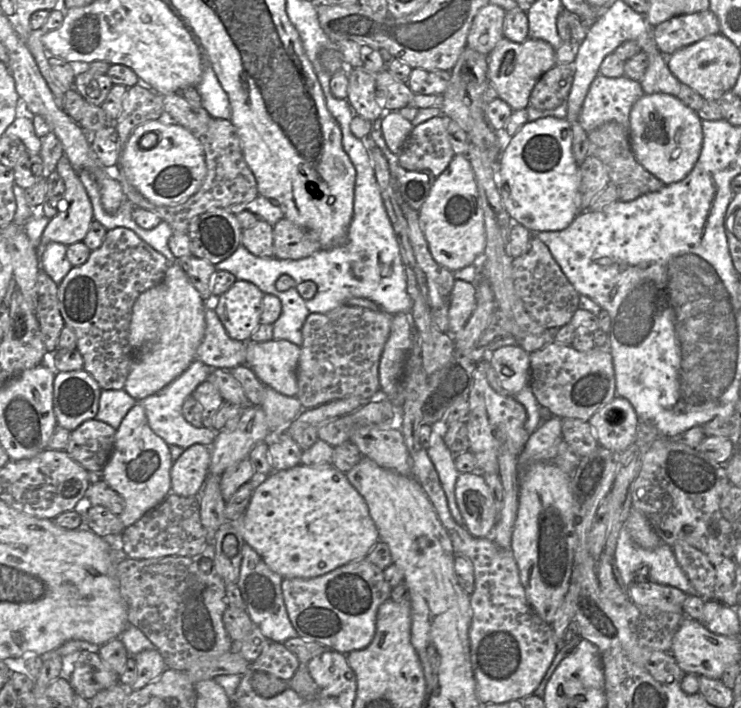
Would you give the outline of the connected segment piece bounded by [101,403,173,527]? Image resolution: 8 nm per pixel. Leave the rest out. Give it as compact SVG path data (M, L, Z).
M136 403L116 430L114 448L101 471L102 479L124 500L120 521L128 527L154 509L171 493L173 461L169 445L150 428L141 403Z

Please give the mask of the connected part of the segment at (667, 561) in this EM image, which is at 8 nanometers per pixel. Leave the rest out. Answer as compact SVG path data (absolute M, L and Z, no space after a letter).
M625 526L619 532L616 540L615 552L613 555L615 564L626 587L636 582L637 571L642 568L642 573L647 575L647 581L674 586L682 590L687 595L699 596L699 592L692 586L686 574L679 566L673 549L670 545L662 542L653 549L646 549L636 544Z

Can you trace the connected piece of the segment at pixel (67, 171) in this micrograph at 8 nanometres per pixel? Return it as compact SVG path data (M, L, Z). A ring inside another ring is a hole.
M65 154L59 159L56 171L64 181L65 189L62 198L58 202L58 212L49 220L49 223L43 231L41 241L36 247L37 256L39 258L39 265L41 256L48 243L58 242L69 246L76 242L81 242L86 236L91 222L94 220L93 207L88 193L83 183L81 182L78 173L73 168Z

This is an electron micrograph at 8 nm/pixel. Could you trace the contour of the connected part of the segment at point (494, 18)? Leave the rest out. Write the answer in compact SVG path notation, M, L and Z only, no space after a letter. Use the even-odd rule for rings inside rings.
M492 3L482 7L474 17L467 37L467 47L488 56L504 37L506 11Z

